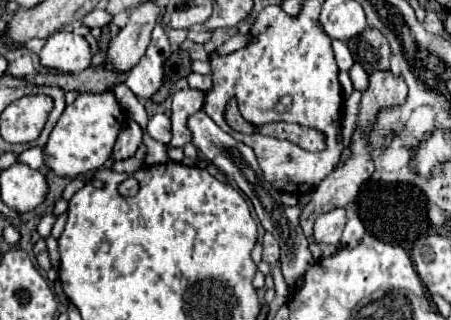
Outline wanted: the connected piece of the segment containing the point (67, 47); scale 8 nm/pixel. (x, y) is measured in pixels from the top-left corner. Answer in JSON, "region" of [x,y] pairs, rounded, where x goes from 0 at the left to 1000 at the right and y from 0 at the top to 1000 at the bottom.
{"region":[[[129,94],[89,156],[89,194],[106,213],[124,213],[137,225],[191,219],[204,194],[200,138],[186,113]]]}

